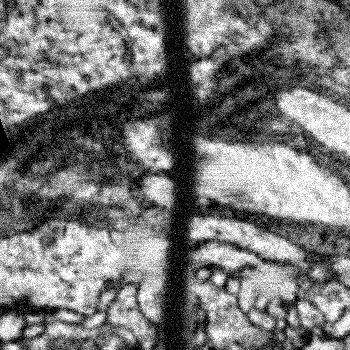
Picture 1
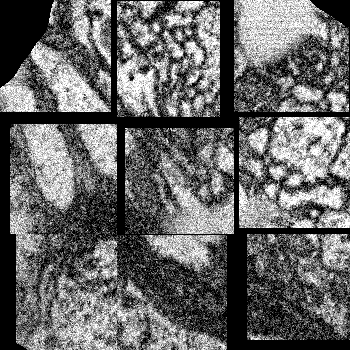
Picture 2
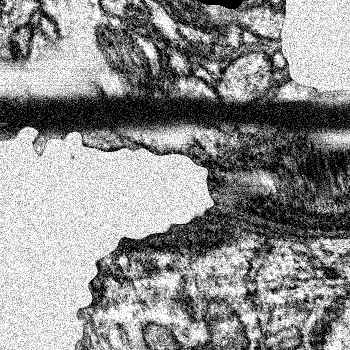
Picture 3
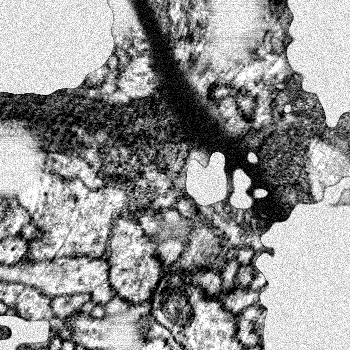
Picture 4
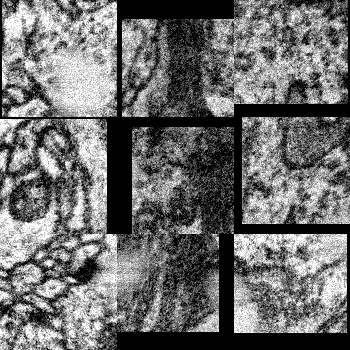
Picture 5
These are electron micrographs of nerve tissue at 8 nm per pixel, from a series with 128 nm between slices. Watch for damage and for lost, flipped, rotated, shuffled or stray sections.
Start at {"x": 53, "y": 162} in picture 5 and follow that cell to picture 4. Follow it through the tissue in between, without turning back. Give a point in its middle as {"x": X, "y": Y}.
{"x": 172, "y": 249}

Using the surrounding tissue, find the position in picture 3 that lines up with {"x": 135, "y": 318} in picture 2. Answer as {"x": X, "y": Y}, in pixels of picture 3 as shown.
{"x": 167, "y": 299}

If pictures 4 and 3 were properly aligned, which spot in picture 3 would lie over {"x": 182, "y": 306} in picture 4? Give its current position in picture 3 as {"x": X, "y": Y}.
{"x": 136, "y": 76}

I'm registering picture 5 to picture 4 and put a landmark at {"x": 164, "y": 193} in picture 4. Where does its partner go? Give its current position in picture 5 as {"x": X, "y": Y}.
{"x": 140, "y": 154}

